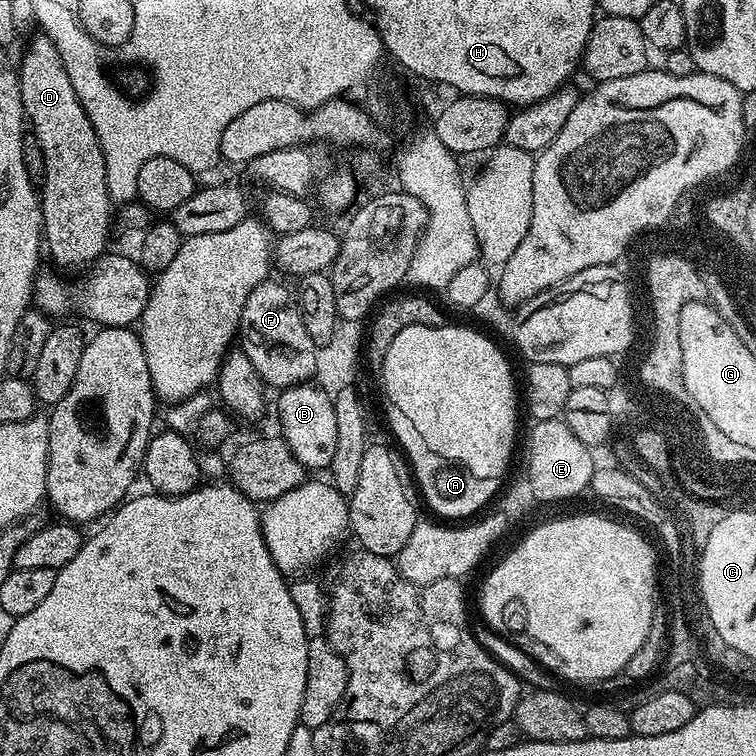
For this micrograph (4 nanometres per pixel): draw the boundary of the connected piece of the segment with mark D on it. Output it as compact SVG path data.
M36 34L29 42L20 68L18 64L18 79L31 135L36 136L38 146L42 146L44 192L42 188L40 222L47 255L48 252L52 255L57 269L87 269L109 247L112 216L114 220L114 202L108 197L106 162L98 134L94 134L94 126L90 126L90 118L86 110L82 110L78 94L74 94L74 86L50 38Z

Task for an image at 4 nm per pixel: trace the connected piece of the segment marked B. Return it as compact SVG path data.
M312 382L293 384L283 389L276 400L276 412L280 415L279 435L290 446L294 458L302 462L305 470L331 469L334 449L338 443L338 418L334 418L334 400Z

